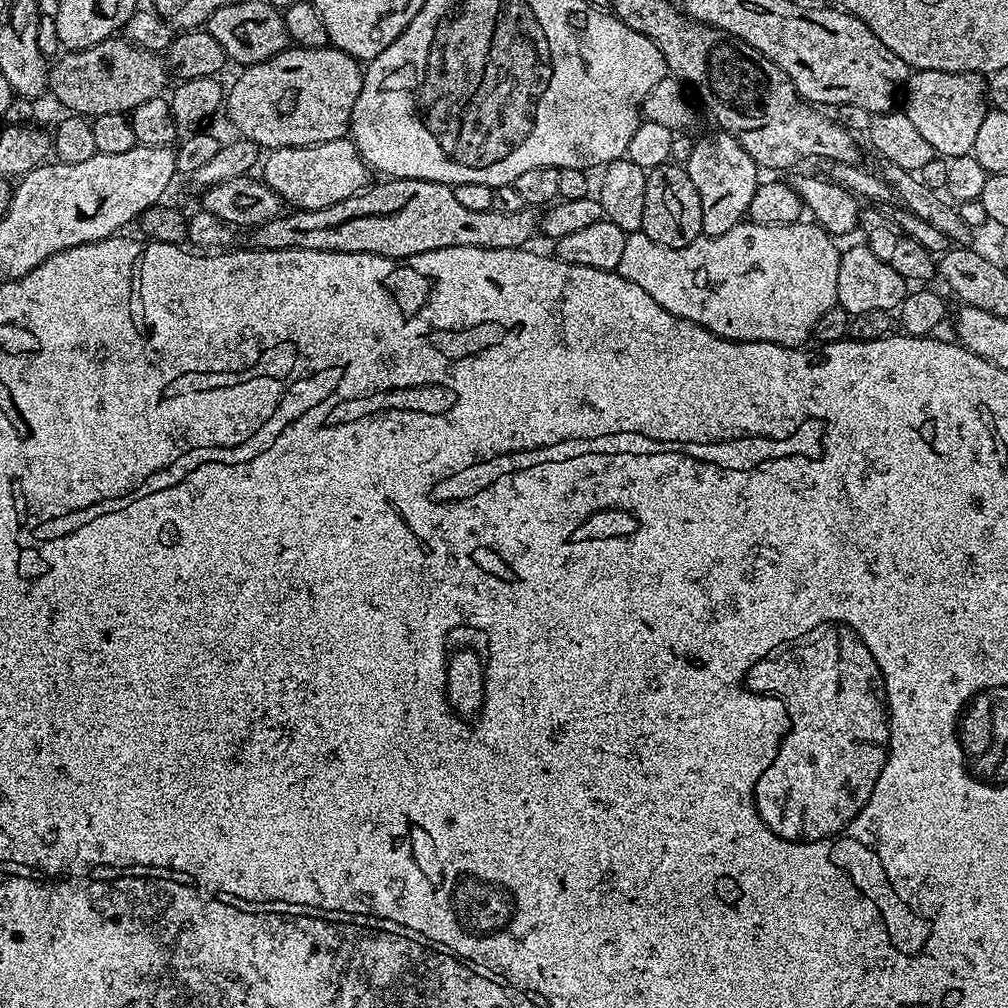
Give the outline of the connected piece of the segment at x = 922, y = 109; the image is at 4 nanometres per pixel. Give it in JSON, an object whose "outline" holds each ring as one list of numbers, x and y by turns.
{"outline":[[916,70,909,75,907,91,910,122,914,122,918,134,930,142,932,149,945,158,969,155,982,118,990,111,985,77,979,72]]}

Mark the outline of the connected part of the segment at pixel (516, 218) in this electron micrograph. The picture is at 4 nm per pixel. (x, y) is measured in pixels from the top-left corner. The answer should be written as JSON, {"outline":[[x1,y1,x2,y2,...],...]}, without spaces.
{"outline":[[395,178,381,181,381,184,365,187,356,196,334,202,334,206,322,206,318,210,288,210,275,216,255,229,255,247,260,250,297,248,350,254,365,252,404,260,414,254,458,246,490,250,523,248,542,224,541,213,532,206,525,206,514,214,502,214,493,208,470,210,454,198,451,184]]}

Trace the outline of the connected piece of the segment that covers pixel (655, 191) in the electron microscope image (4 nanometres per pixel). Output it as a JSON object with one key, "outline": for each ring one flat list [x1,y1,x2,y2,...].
{"outline":[[669,162,647,169,646,202,642,206,640,231,656,245,682,249,699,239,702,230,702,198,698,198,698,190,694,190,694,182,690,182,687,167,680,165,679,168,675,162]]}

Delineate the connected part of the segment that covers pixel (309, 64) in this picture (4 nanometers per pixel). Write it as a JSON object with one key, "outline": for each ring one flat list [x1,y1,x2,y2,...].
{"outline":[[289,46,283,52,274,54,274,58,249,64,241,72,244,73,233,82,232,88,230,84,227,89,226,112,228,108,228,116,243,139,253,140,261,149,275,150,334,142,349,135,354,102,358,102,358,94,364,81,361,61,355,60,350,54,331,46]]}

